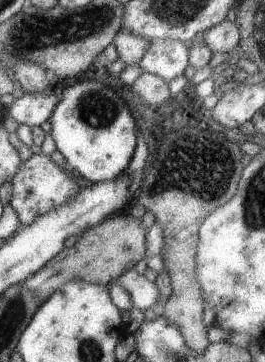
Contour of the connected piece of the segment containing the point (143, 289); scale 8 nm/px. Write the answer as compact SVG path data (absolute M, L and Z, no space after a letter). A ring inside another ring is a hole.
M134 268L121 273L107 286L111 287L115 283L121 285L129 293L132 307L139 309L140 312L144 312L145 309L149 309L157 303L159 291L157 291L154 282L147 281L144 275L140 275Z

